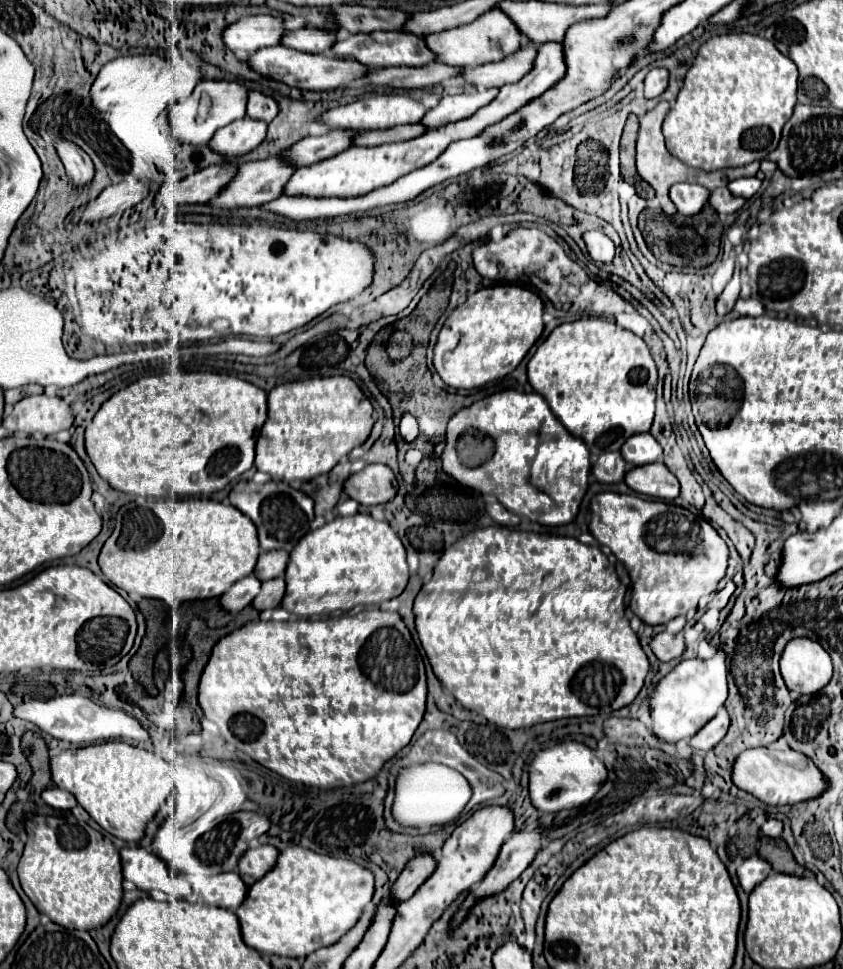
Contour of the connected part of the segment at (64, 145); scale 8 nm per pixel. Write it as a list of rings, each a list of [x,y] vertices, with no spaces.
[[[59,139],[59,141],[55,141],[55,149],[75,187],[83,187],[93,179],[93,171],[95,171],[93,161],[79,145],[75,145],[73,141],[67,141],[67,139]]]

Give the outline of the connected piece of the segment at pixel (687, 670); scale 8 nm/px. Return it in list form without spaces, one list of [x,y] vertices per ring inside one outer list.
[[[717,651],[711,659],[689,659],[681,661],[669,675],[665,675],[651,699],[649,699],[649,715],[651,715],[651,733],[663,743],[677,743],[681,739],[693,737],[705,723],[709,723],[719,707],[723,707],[727,699],[727,665],[723,651]]]

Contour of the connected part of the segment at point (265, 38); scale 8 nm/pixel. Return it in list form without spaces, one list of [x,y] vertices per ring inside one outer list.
[[[251,15],[229,25],[223,33],[223,41],[227,49],[243,57],[243,55],[253,55],[255,51],[265,47],[281,45],[285,35],[287,35],[287,29],[281,17]]]

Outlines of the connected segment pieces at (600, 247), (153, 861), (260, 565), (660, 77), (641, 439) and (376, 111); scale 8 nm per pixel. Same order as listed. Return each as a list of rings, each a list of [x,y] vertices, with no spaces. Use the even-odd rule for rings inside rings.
[[[587,231],[587,233],[583,233],[583,241],[585,241],[587,251],[589,251],[593,261],[597,261],[597,263],[611,263],[613,261],[615,245],[605,233]]]
[[[121,849],[121,865],[123,865],[123,877],[131,883],[135,883],[141,891],[165,891],[171,893],[173,889],[173,877],[169,871],[169,865],[159,859],[157,855],[145,851],[145,849]]]
[[[261,553],[255,569],[255,577],[259,581],[269,581],[273,577],[285,575],[289,563],[289,553]]]
[[[651,69],[645,77],[645,99],[659,97],[667,87],[667,69]]]
[[[641,433],[641,435],[629,437],[629,441],[625,441],[625,445],[621,447],[621,453],[623,453],[625,461],[655,463],[663,455],[663,449],[661,449],[661,445],[655,441],[655,437],[651,433]]]
[[[381,95],[381,97],[369,97],[369,99],[361,99],[337,109],[331,109],[327,113],[323,113],[321,121],[335,125],[335,127],[343,127],[343,129],[355,129],[355,131],[369,131],[369,129],[383,129],[383,127],[393,127],[393,125],[403,125],[403,123],[417,123],[425,117],[427,109],[423,103],[405,97],[405,95]]]

